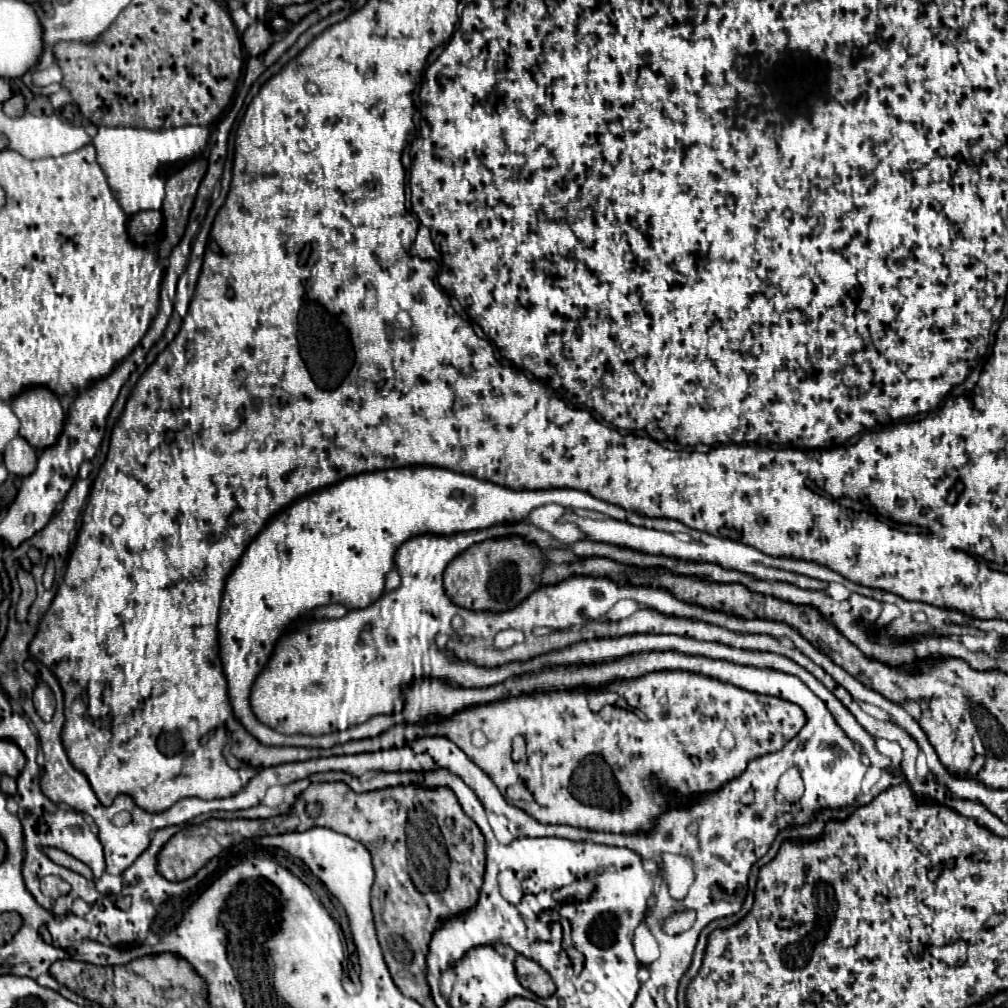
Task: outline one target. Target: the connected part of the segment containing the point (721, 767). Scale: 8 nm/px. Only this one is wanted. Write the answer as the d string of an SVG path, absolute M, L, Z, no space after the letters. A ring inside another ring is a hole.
M652 671L638 679L614 681L608 687L614 687L614 691L624 695L632 709L642 709L648 721L642 721L632 711L620 711L616 705L604 705L598 713L592 713L586 701L586 695L592 689L578 687L546 693L522 693L516 697L510 695L496 703L466 707L450 717L430 721L430 735L442 735L454 741L492 777L504 795L510 787L524 783L530 797L508 797L508 801L540 823L560 823L610 833L638 833L650 831L652 821L670 801L684 801L720 789L724 783L738 777L746 769L748 761L780 751L806 723L806 715L796 703L772 695L750 693L714 677L690 671ZM476 729L480 729L488 739L484 747L472 747L472 733ZM722 729L728 729L734 735L736 745L732 749L720 747L718 737ZM518 733L524 735L528 745L528 759L520 765L520 773L518 763L512 761L512 739Z

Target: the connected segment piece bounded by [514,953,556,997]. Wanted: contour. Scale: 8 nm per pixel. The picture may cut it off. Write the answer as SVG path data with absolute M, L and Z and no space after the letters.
M518 953L514 957L514 967L516 967L516 975L518 975L522 987L530 989L538 997L550 997L556 991L552 977L536 961Z

